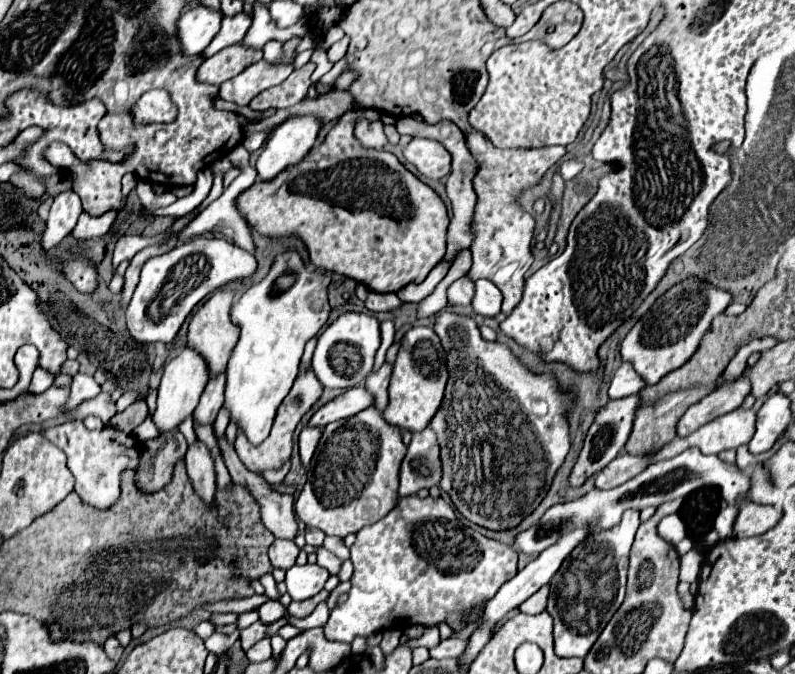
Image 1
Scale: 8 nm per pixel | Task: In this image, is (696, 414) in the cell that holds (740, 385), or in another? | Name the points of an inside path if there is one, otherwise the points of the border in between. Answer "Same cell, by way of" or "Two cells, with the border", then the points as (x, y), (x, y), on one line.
Same cell, by way of (718, 401)

